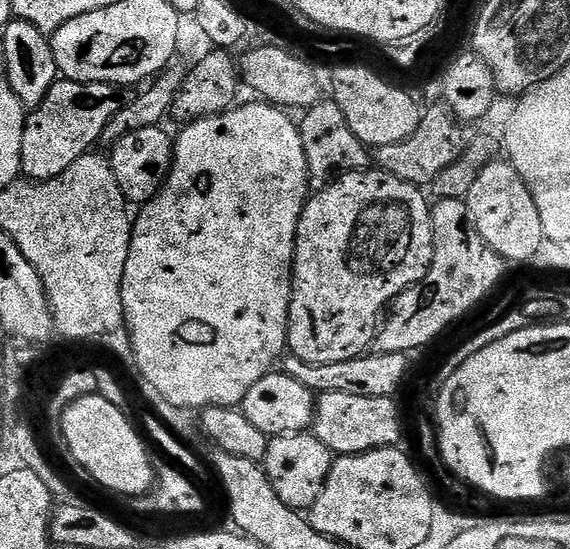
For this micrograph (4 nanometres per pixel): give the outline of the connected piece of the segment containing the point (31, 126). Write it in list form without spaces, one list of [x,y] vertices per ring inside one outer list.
[[[58,80],[50,88],[46,100],[35,107],[25,117],[24,131],[22,132],[22,164],[20,165],[23,177],[33,182],[45,182],[54,180],[54,176],[62,176],[74,160],[78,160],[83,154],[89,153],[92,146],[104,137],[106,124],[126,105],[125,91],[118,86],[111,86],[109,82],[70,82]]]

